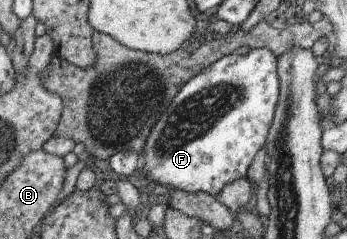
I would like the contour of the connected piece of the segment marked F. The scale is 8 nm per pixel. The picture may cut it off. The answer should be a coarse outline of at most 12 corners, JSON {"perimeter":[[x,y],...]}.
{"perimeter":[[272,51],[187,81],[139,172],[208,193],[248,179],[279,97]]}

